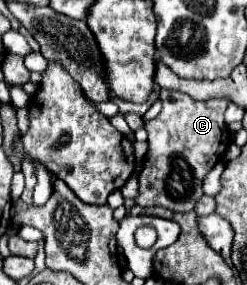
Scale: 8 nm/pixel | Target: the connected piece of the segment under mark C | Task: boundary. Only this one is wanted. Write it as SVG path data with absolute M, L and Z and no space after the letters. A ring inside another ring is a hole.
M161 90L163 110L157 118L145 122L149 134L149 152L139 174L141 194L135 198L139 206L163 206L173 212L189 212L203 196L201 182L205 174L225 156L231 144L229 128L223 120L229 100L211 98L197 102L177 90Z

